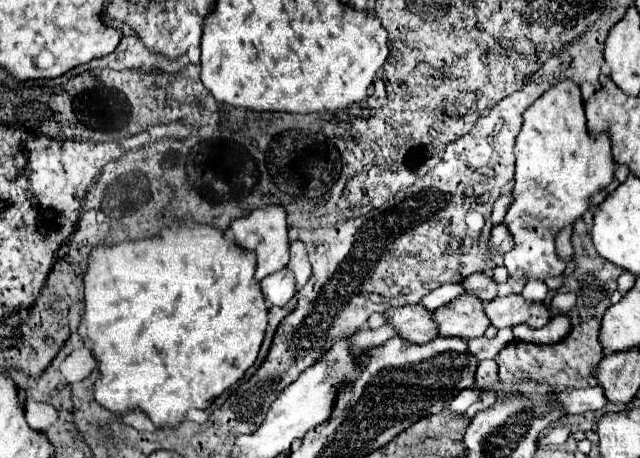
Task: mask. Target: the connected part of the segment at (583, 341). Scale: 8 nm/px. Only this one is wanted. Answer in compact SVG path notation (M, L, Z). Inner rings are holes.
M589 319L575 327L565 339L553 345L533 345L533 343L523 343L523 341L511 341L507 347L503 347L495 361L499 365L499 379L505 383L531 377L543 387L589 387L597 385L595 383L595 367L599 359L603 357L603 349L599 347L599 321ZM535 365L535 367L531 367Z

